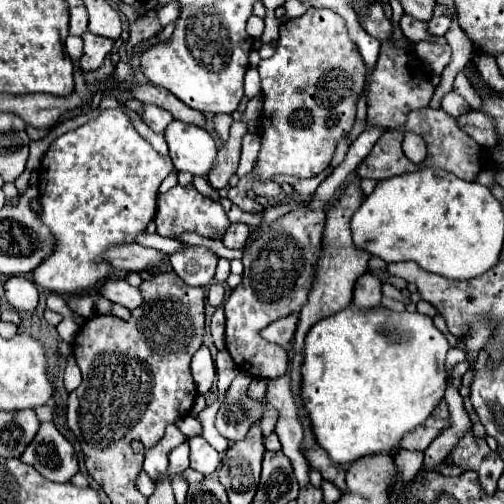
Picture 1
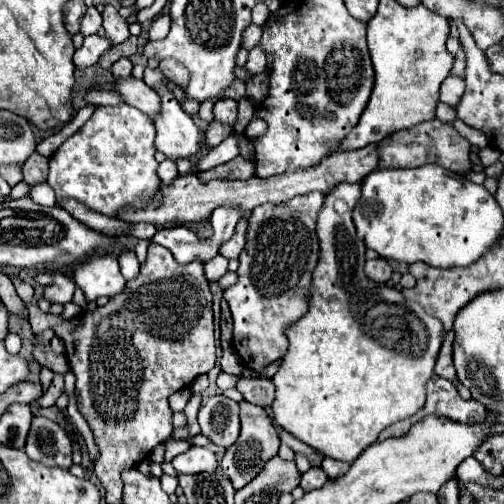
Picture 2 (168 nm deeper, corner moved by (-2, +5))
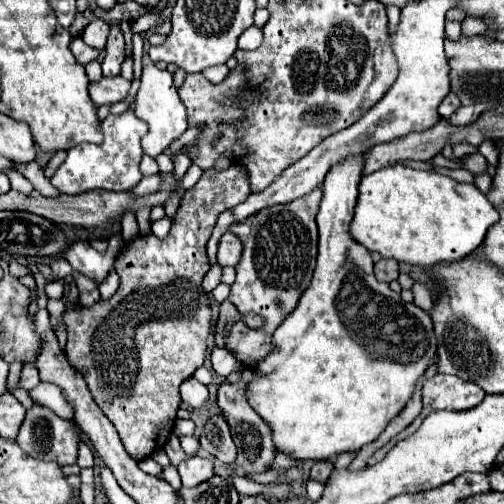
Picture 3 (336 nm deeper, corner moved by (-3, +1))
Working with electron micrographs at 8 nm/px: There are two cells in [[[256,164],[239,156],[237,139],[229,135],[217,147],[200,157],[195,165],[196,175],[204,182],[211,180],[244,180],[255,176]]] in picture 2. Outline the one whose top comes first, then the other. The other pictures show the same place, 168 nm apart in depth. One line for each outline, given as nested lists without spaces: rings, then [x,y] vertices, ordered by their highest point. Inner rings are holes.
[[[229,135],[224,141],[221,141],[217,147],[209,150],[204,157],[200,157],[195,165],[195,172],[208,171],[217,165],[228,163],[229,160],[239,156],[237,148],[237,139]]]
[[[237,156],[228,163],[212,167],[208,171],[198,171],[196,175],[204,182],[211,180],[244,180],[255,176],[256,164],[246,158]]]

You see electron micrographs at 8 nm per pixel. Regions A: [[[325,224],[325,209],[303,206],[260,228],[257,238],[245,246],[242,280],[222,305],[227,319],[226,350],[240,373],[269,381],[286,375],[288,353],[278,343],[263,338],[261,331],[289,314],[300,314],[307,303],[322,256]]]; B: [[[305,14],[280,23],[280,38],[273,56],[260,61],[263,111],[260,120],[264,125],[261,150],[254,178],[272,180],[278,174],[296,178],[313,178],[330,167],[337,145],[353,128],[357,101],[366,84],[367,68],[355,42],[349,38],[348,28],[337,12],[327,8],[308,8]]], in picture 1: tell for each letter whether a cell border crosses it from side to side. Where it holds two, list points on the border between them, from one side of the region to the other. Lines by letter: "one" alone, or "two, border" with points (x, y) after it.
A: one
B: one

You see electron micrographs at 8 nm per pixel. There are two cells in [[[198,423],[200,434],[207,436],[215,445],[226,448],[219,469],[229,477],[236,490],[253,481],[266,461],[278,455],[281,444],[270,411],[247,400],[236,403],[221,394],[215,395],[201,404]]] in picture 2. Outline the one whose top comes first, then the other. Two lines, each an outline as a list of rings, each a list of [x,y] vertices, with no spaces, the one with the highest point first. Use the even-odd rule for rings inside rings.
[[[215,395],[201,404],[199,433],[215,445],[228,448],[240,434],[240,405],[223,395]]]
[[[247,400],[239,402],[240,405],[240,434],[233,445],[226,448],[223,459],[220,461],[219,469],[229,477],[234,489],[243,489],[255,479],[266,461],[271,457],[278,455],[281,446],[280,439],[272,424],[271,413],[259,405],[247,402]]]

